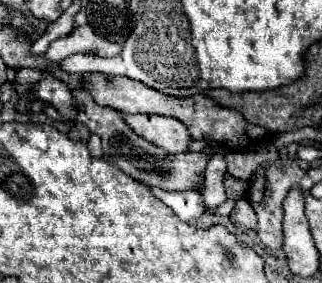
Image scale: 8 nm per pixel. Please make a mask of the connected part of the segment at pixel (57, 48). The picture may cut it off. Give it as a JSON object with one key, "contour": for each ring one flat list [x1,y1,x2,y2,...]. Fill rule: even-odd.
{"contour":[[88,25,84,27,74,27,70,35,60,37,56,41,50,43,48,51,44,53,44,59,48,63,58,63,60,59,74,55,74,53,88,53,90,49,96,49,102,57,114,57,122,53,124,43,116,43,116,41,106,41,100,35,96,35]]}

